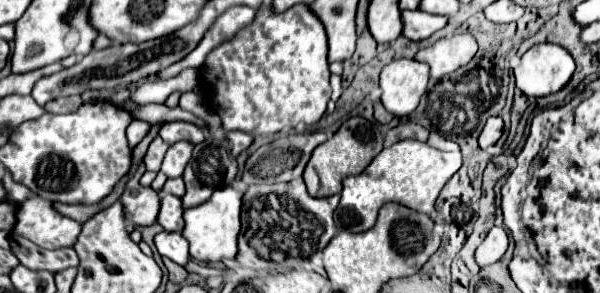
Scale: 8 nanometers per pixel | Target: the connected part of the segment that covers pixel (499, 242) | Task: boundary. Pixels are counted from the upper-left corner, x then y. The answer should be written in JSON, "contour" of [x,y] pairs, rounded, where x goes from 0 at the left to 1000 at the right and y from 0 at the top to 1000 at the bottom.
{"contour":[[[820,778],[813,792],[813,805],[807,812],[807,826],[793,846],[793,894],[800,915],[833,887],[833,874],[840,874],[847,846],[847,799],[840,792],[840,778]]]}

